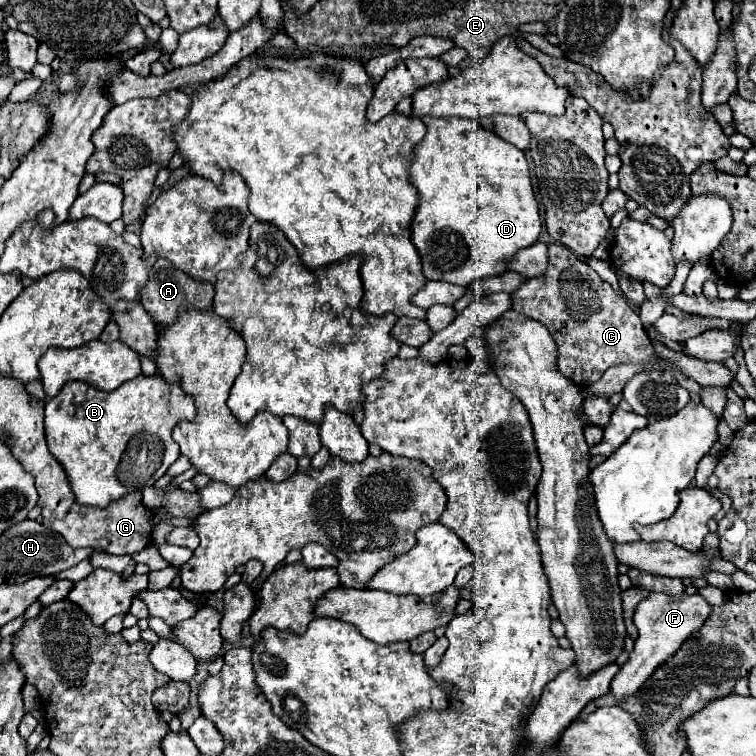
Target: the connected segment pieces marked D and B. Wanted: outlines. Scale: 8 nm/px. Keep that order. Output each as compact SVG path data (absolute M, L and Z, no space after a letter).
M424 118L424 124L428 134L416 148L410 166L410 182L420 196L412 220L412 242L422 258L424 276L428 280L470 286L480 278L508 272L514 254L534 244L542 232L542 218L524 152L472 120Z
M160 374L136 376L128 384L112 392L96 390L86 382L66 382L62 390L46 402L44 408L44 434L50 454L66 470L68 482L78 504L106 508L110 502L120 500L130 492L154 486L154 482L166 474L168 466L180 456L178 444L172 440L172 430L182 420L194 420L194 400L188 398L178 384L168 384Z

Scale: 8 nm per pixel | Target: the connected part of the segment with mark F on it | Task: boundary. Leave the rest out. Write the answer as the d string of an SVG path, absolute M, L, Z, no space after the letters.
M650 594L648 600L638 604L634 614L634 624L638 628L638 640L634 644L634 650L630 654L630 660L620 668L616 678L610 684L610 692L616 698L616 702L624 702L630 696L636 696L644 682L656 672L660 664L664 664L678 648L680 644L698 628L704 624L704 620L712 614L712 606L706 604L706 600L700 594L694 596L662 596L662 594Z

